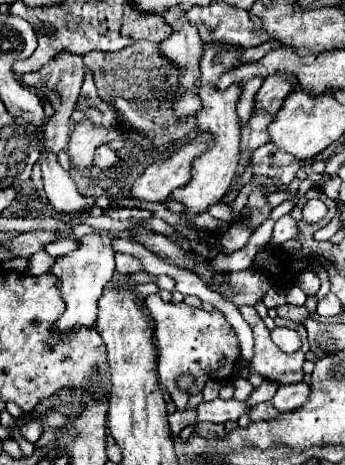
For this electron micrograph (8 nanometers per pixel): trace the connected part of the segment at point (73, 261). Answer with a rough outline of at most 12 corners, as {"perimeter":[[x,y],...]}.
{"perimeter":[[84,235],[78,249],[56,257],[66,303],[60,339],[96,323],[96,301],[114,275],[114,237]]}

